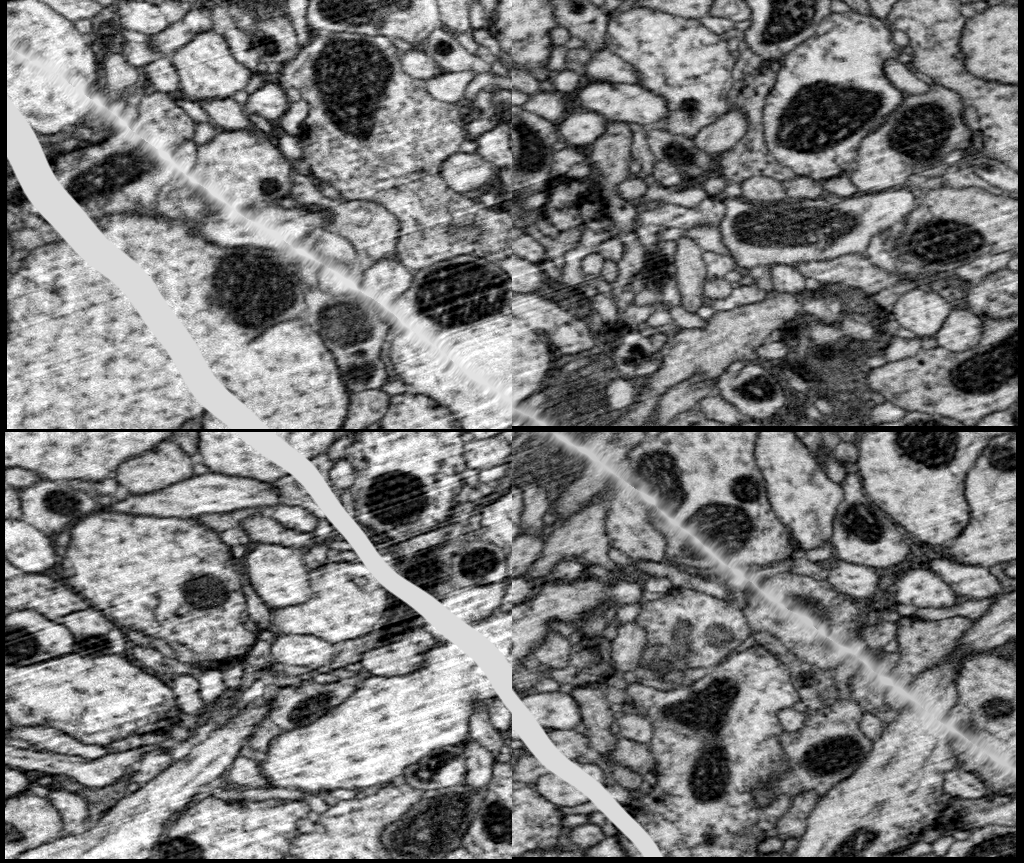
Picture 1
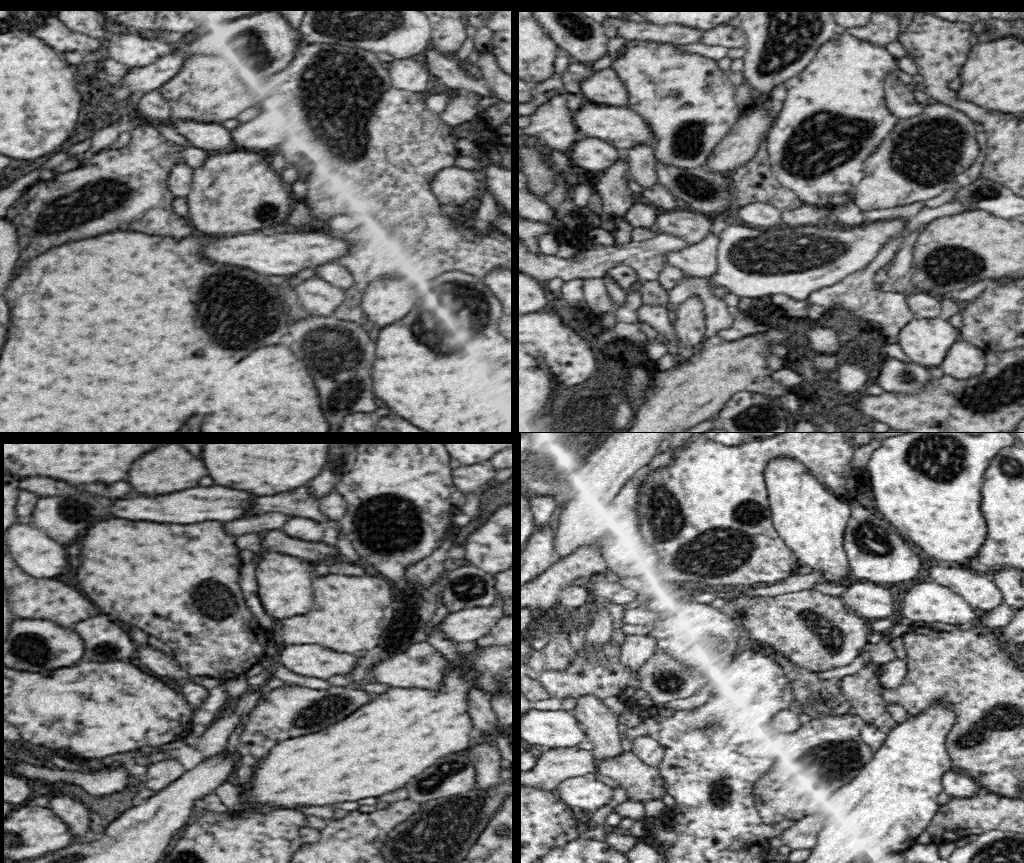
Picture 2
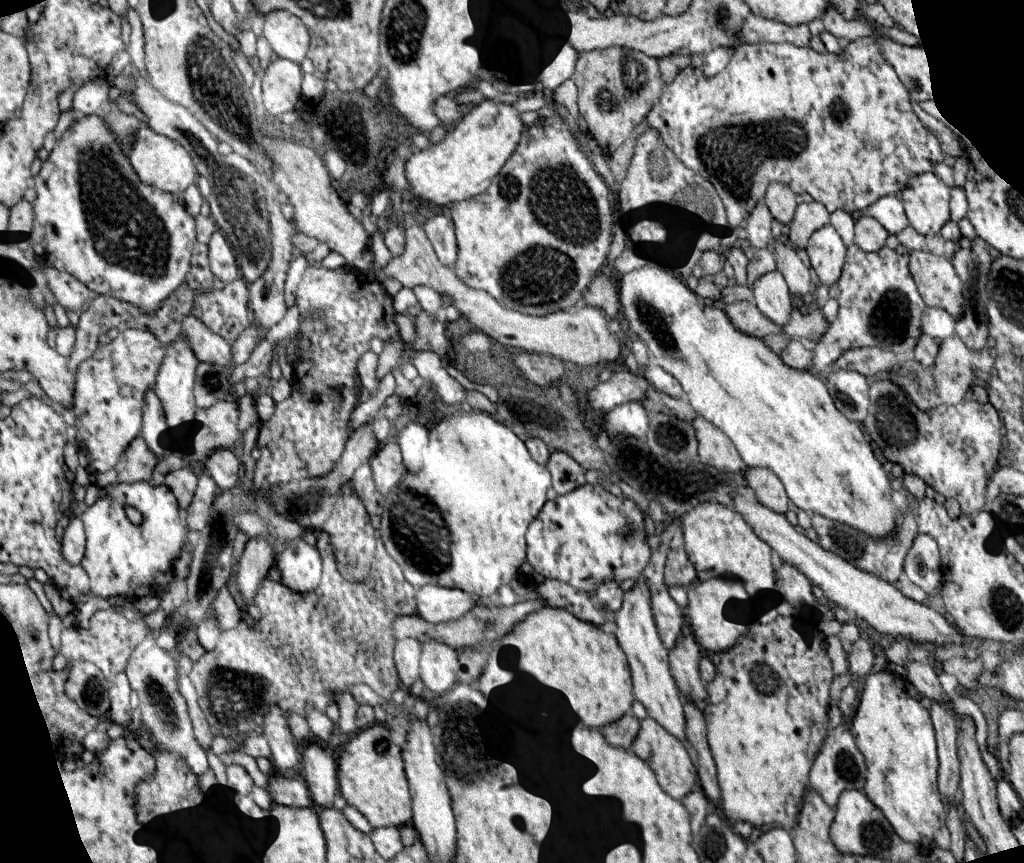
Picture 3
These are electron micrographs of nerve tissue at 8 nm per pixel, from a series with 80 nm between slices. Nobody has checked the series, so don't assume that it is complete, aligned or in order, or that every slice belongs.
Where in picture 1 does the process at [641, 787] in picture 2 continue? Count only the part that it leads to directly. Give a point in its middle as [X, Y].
[636, 756]

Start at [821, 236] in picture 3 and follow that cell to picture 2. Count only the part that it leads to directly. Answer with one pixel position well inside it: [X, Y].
[586, 792]

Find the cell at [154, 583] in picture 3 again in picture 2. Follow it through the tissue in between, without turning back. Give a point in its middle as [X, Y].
[529, 54]

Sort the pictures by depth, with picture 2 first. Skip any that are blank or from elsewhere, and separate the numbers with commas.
2, 1, 3

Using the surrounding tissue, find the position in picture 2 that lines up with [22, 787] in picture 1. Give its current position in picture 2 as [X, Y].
[26, 799]

